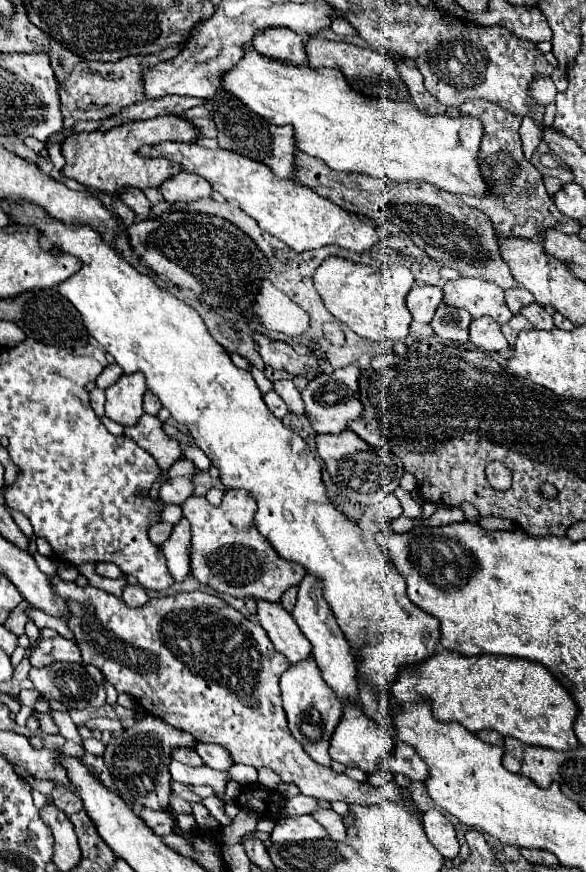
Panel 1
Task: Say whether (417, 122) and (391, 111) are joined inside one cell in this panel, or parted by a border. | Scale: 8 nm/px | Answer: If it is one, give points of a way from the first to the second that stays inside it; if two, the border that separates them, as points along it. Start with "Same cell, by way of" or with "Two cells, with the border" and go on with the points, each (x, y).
Same cell, by way of (403, 113)

